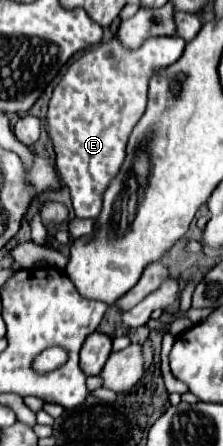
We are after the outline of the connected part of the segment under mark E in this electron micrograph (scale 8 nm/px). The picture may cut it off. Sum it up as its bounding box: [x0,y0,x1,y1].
[49,36,185,218]

